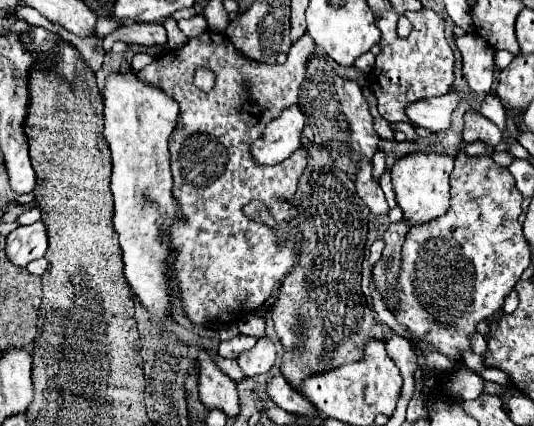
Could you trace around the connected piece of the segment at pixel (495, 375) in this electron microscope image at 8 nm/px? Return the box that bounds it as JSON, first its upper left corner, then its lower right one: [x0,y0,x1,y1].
[479,367,511,387]

